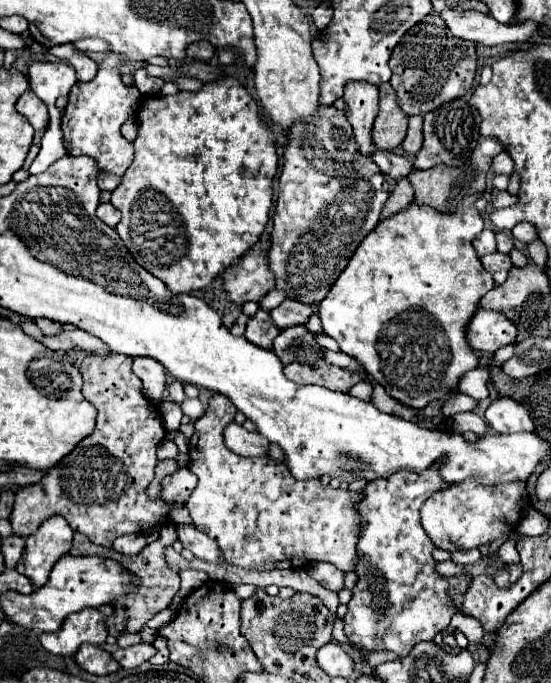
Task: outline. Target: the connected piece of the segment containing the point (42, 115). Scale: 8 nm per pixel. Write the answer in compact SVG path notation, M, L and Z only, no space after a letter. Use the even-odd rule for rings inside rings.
M29 89L25 91L19 101L17 101L17 111L21 115L27 117L27 121L31 123L31 127L35 131L41 131L49 125L49 113L47 113L47 105Z

